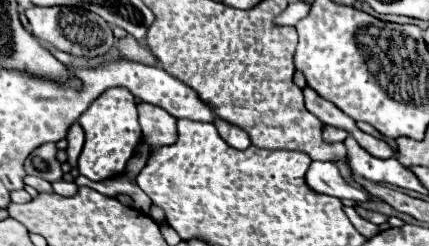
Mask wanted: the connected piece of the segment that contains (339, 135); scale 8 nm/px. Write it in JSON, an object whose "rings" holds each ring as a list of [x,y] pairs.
{"rings":[[[330,126],[324,128],[324,140],[326,140],[326,142],[344,142],[346,138],[348,138],[348,132],[346,132],[346,130],[330,128]]]}

